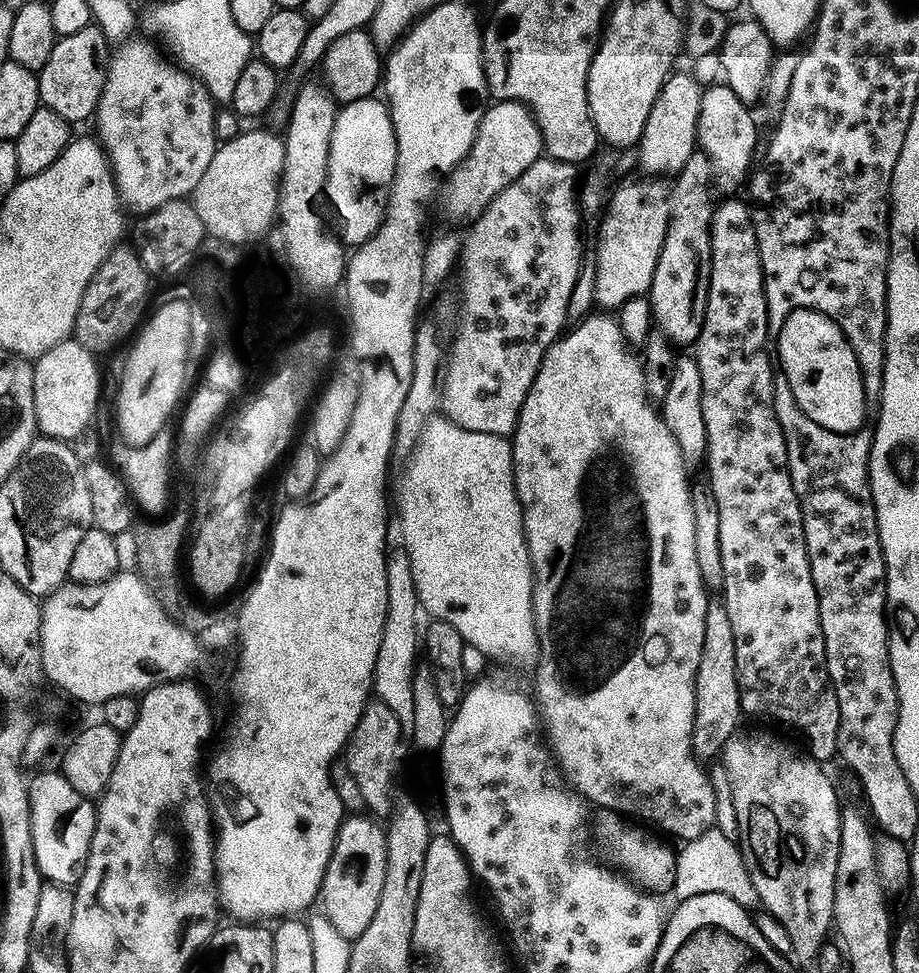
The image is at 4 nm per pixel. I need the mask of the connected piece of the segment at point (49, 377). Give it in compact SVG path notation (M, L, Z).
M75 338L59 344L46 358L35 365L32 373L34 398L41 425L49 432L79 434L82 429L93 423L92 415L96 412L96 399L100 396L100 372L96 369L97 357L86 346L79 344Z

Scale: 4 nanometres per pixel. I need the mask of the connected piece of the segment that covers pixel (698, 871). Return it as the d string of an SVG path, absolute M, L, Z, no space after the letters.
M710 826L706 831L689 839L682 846L682 850L680 876L677 877L677 885L673 892L677 899L705 891L724 891L725 894L733 895L742 905L753 907L757 903L759 896L756 888L750 882L749 872L745 868L739 847L731 837Z

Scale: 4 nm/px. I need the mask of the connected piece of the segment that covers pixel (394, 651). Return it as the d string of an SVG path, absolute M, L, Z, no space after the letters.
M399 546L389 547L384 559L384 569L386 570L386 618L384 633L380 639L380 649L372 667L371 687L375 695L380 696L386 706L390 706L390 714L394 714L394 722L398 722L398 734L401 740L410 742L414 738L414 706L412 705L414 693L406 678L406 666L414 648L414 628L412 632L411 624L414 605L406 558Z

